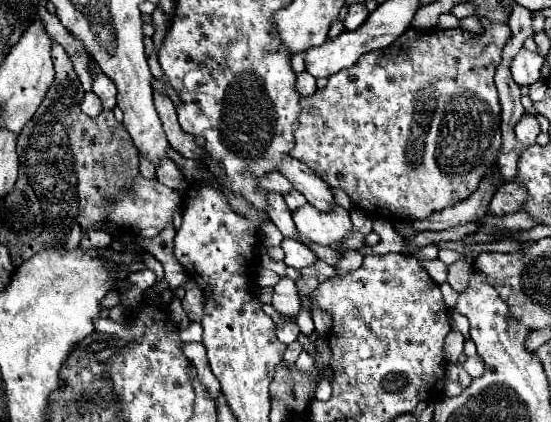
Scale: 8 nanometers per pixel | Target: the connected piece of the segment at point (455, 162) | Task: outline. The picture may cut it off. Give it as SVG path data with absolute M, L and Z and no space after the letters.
M482 21L484 33L472 37L468 31L462 29L446 29L446 31L430 31L430 33L418 33L416 29L408 29L398 45L390 45L384 53L372 51L362 55L352 67L338 71L328 79L328 85L324 89L318 89L312 97L302 97L302 113L300 113L300 127L296 129L296 147L292 149L292 157L306 163L312 171L320 173L324 181L328 181L330 187L340 187L348 193L352 203L371 215L381 215L387 218L396 217L402 221L408 219L426 219L428 215L442 211L446 207L452 207L464 199L468 199L476 189L478 183L484 177L486 167L492 163L494 153L500 149L500 103L498 93L494 87L494 71L500 63L500 51L506 45L506 41L512 37L510 27L504 25L492 25L490 21Z

